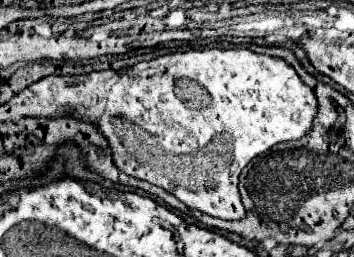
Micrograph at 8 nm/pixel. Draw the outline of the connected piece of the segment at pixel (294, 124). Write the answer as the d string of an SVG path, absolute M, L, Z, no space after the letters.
M234 48L234 50L188 50L188 52L176 52L176 54L166 54L160 58L154 58L150 62L140 62L124 72L114 72L114 70L104 70L104 72L90 72L84 76L48 76L42 78L40 82L34 82L32 86L28 86L26 90L22 90L22 118L66 118L66 116L76 116L76 112L80 112L80 120L96 126L96 130L100 130L100 134L108 140L108 146L112 150L112 160L116 164L116 168L132 178L140 178L146 180L154 186L164 188L166 192L174 194L180 202L184 202L188 208L200 210L204 214L222 218L222 220L240 220L246 210L240 202L240 194L238 194L238 176L242 172L242 168L254 160L256 156L268 152L272 146L286 142L286 140L298 140L302 138L310 126L312 126L312 118L316 116L316 96L314 92L298 78L298 74L294 72L292 66L288 66L286 62L272 58L272 56L262 56L262 54L254 54L248 48Z

